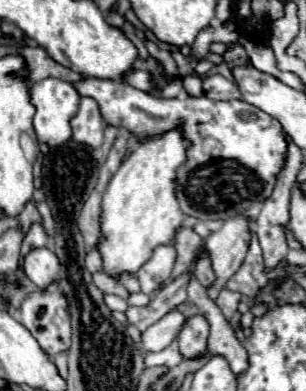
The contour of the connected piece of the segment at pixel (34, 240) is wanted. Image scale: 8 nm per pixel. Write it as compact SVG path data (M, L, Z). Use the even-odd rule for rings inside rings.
M40 221L32 223L32 225L30 225L30 229L28 229L28 233L24 235L24 243L22 243L22 257L24 257L30 249L34 249L34 247L48 247L48 243L50 243L50 237L48 237L48 233L46 233L44 225L42 225Z

